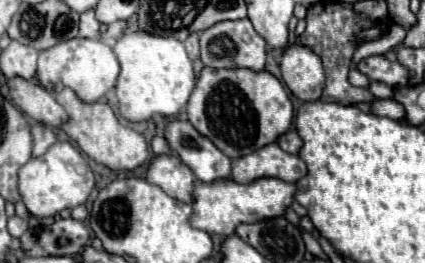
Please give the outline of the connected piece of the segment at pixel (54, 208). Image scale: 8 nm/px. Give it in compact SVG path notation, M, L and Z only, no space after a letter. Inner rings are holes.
M55 142L43 156L31 158L19 170L19 194L33 216L55 216L65 208L85 204L93 186L95 178L83 152L71 142Z

